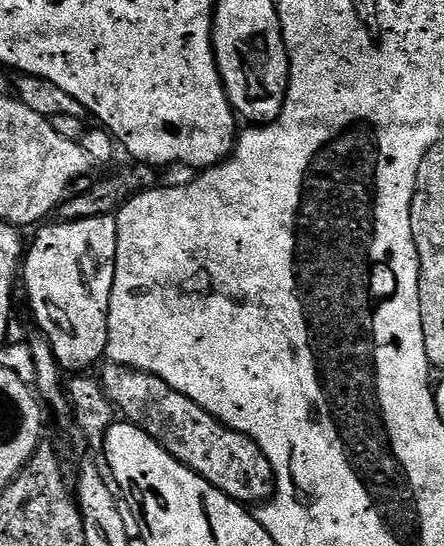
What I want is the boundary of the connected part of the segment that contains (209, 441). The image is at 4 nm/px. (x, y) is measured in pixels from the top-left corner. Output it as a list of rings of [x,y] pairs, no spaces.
[[[106,362],[99,374],[101,388],[118,412],[126,420],[143,429],[175,461],[203,477],[215,489],[227,497],[246,505],[260,505],[273,498],[277,490],[277,475],[271,469],[271,461],[243,433],[221,423],[214,415],[207,413],[191,397],[171,389],[167,381],[155,377],[146,371],[137,371],[133,367],[124,367],[118,363]]]

